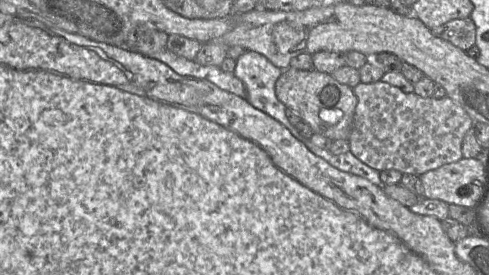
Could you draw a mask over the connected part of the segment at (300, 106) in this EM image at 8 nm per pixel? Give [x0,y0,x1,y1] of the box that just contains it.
[276,69,358,140]

